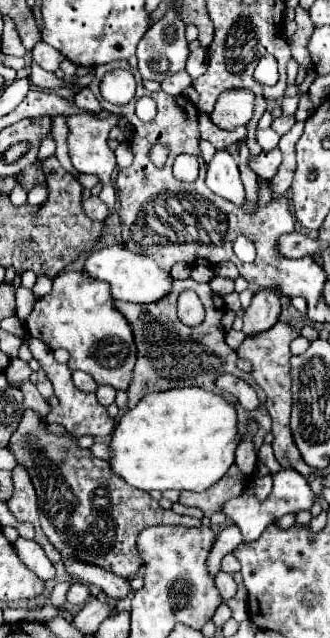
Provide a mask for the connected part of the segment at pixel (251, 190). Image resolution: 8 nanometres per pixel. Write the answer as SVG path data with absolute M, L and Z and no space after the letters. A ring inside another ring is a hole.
M242 139L242 145L240 145L240 153L238 155L238 167L240 167L240 173L242 173L242 183L246 187L246 197L250 203L256 201L256 173L246 165L246 155L248 155L248 145L246 145L246 139Z

